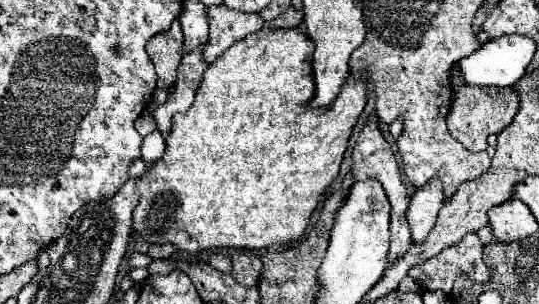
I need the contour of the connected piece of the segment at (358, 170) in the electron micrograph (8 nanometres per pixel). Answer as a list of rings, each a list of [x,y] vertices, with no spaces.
[[[371,121],[367,127],[363,127],[357,145],[353,149],[353,173],[357,181],[367,181],[367,179],[375,179],[383,185],[387,199],[391,203],[391,249],[389,249],[389,261],[395,261],[395,257],[399,257],[399,253],[405,253],[411,245],[411,231],[409,231],[409,223],[405,217],[405,211],[409,207],[409,193],[407,187],[401,181],[401,173],[399,173],[399,165],[397,159],[393,155],[391,145],[385,141],[385,137],[381,135],[379,127],[375,121]]]

